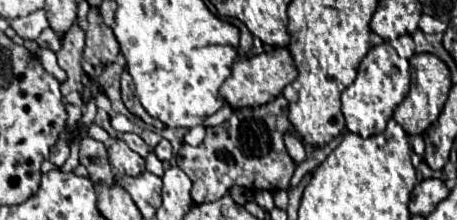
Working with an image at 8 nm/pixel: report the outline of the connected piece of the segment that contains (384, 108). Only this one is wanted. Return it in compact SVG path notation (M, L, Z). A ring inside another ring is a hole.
M381 42L381 44L373 46L367 52L367 56L361 60L355 82L351 86L347 86L345 92L341 94L347 130L355 132L363 138L381 134L385 130L385 124L393 116L393 110L407 96L409 82L411 82L409 62L405 58L401 58L389 42Z

